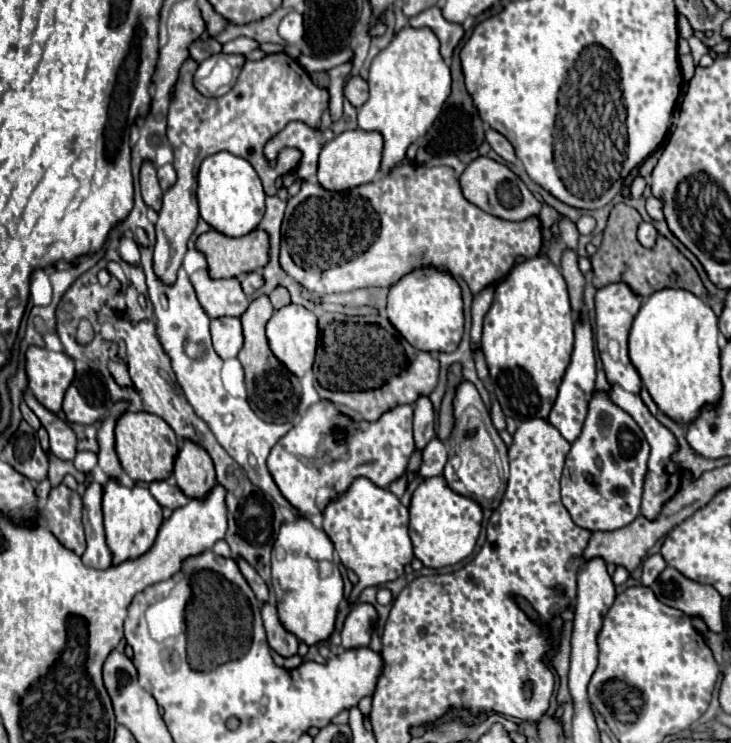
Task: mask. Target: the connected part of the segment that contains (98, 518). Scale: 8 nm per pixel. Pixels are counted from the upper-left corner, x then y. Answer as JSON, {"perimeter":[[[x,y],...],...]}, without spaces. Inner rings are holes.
{"perimeter":[[[92,482],[84,494],[84,532],[88,548],[82,554],[82,562],[90,568],[110,566],[110,550],[106,546],[104,524],[102,524],[102,494],[104,488],[98,482]]]}

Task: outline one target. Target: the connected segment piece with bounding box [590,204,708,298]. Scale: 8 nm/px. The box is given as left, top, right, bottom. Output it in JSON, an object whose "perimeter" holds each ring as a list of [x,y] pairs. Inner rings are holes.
{"perimeter":[[[616,204],[612,208],[608,226],[604,228],[602,246],[590,258],[592,272],[594,272],[594,280],[592,280],[594,288],[608,286],[614,282],[624,282],[634,290],[636,296],[642,296],[642,298],[646,298],[658,290],[664,290],[664,288],[682,288],[682,290],[696,294],[698,298],[708,298],[708,290],[702,284],[700,276],[696,274],[696,268],[668,238],[660,236],[658,246],[654,246],[652,250],[640,246],[640,242],[636,238],[636,230],[638,230],[640,222],[642,222],[642,218],[632,206]]]}

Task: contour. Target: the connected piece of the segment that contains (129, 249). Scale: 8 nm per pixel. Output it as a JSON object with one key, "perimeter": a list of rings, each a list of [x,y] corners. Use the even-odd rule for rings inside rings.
{"perimeter":[[[122,238],[122,240],[120,240],[120,256],[122,256],[122,260],[126,260],[128,264],[138,266],[138,262],[140,262],[138,244],[132,242],[132,240],[128,240],[128,238]]]}

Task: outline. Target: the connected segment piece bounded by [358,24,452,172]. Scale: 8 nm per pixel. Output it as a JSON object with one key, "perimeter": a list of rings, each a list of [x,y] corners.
{"perimeter":[[[404,26],[396,32],[388,48],[384,48],[370,66],[370,98],[358,108],[358,126],[376,130],[384,136],[382,170],[390,172],[396,162],[404,160],[406,148],[434,124],[452,86],[450,68],[442,60],[440,42],[428,28]]]}

